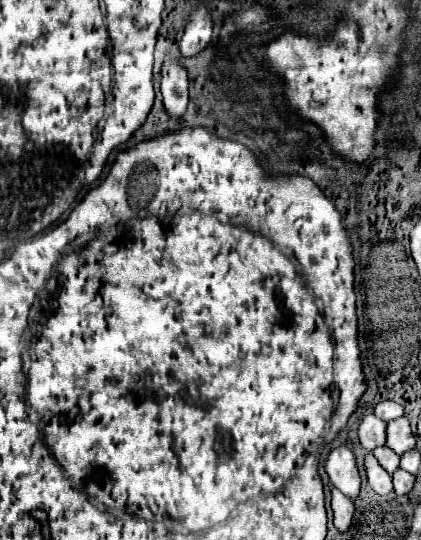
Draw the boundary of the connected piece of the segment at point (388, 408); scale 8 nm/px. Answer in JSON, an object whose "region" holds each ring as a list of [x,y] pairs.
{"region":[[[381,401],[381,403],[375,405],[373,413],[383,421],[391,421],[391,419],[397,419],[397,417],[403,415],[403,407],[395,401]]]}

